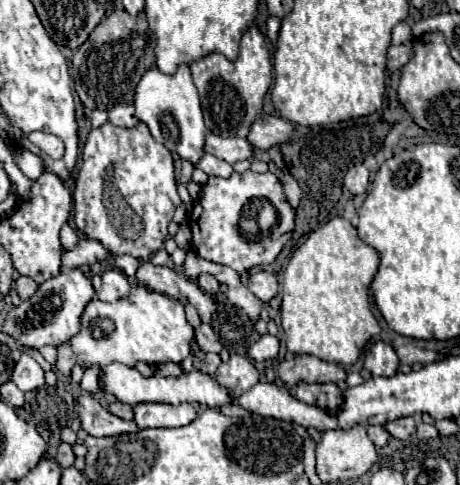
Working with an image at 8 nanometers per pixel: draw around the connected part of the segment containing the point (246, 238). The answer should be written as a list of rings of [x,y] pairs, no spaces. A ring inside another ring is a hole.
[[[246,170],[242,174],[234,172],[230,178],[218,178],[210,176],[206,186],[202,188],[202,216],[198,218],[200,236],[192,236],[192,248],[196,248],[196,254],[204,260],[224,264],[234,268],[238,274],[246,274],[254,266],[266,266],[274,262],[274,258],[280,254],[282,246],[292,236],[292,218],[294,210],[290,208],[282,182],[272,172],[252,172]],[[258,198],[258,208],[254,212],[242,212],[246,204],[254,202]],[[242,216],[254,216],[258,232],[242,232],[240,220]]]

